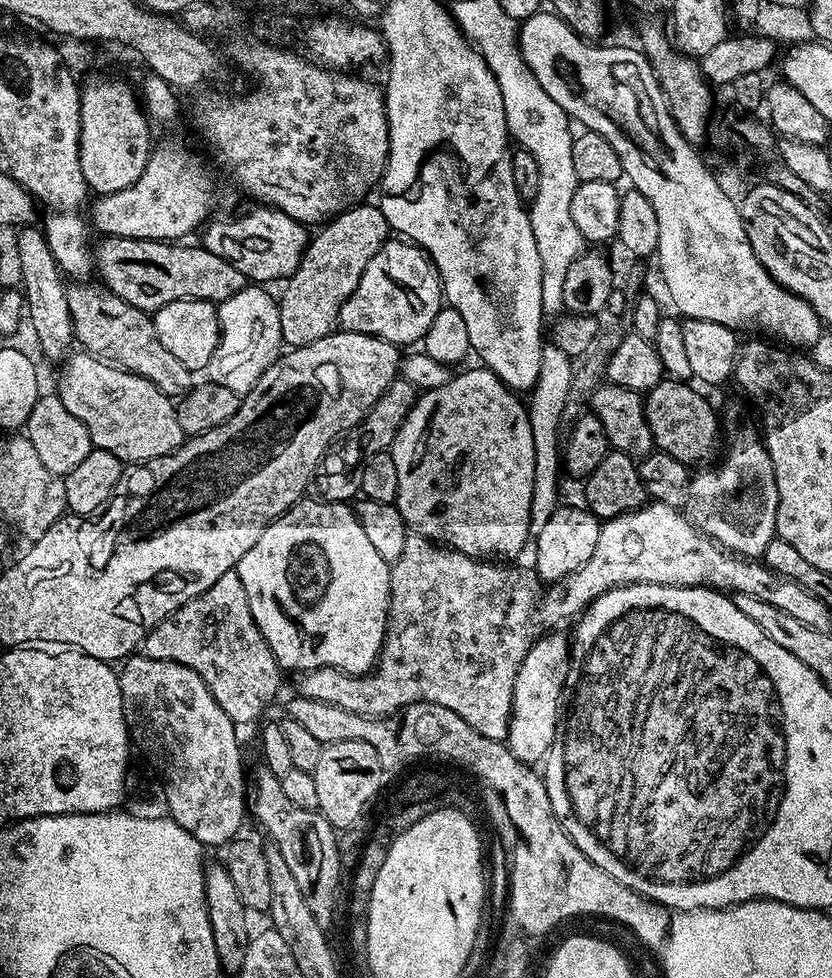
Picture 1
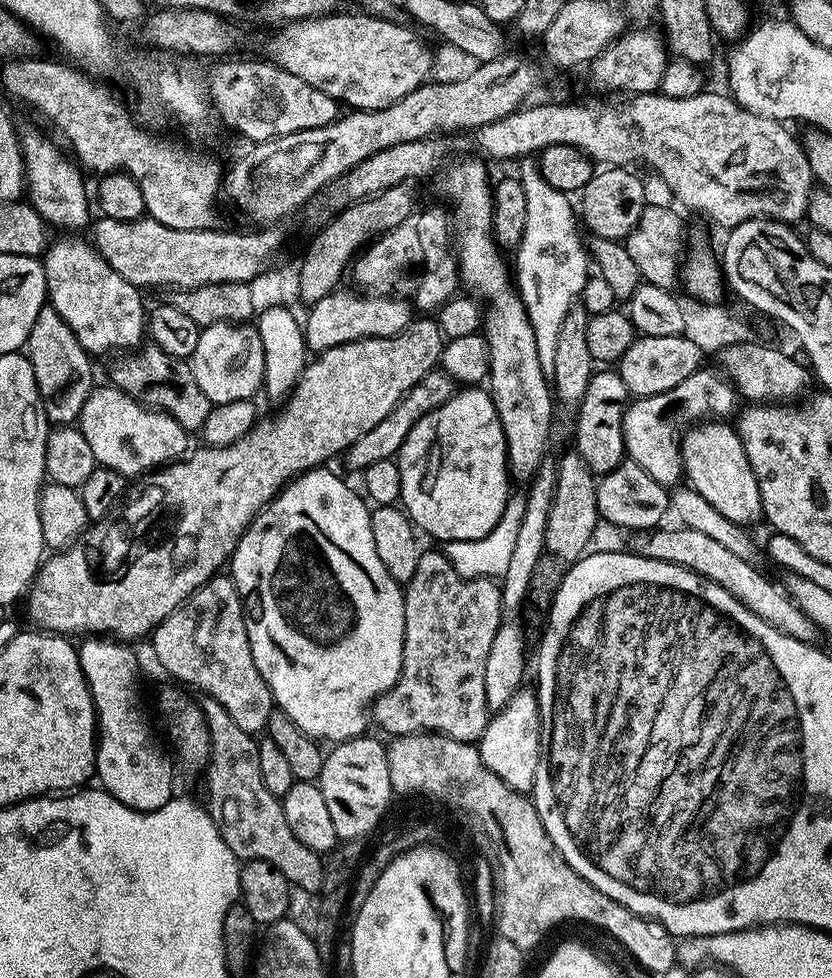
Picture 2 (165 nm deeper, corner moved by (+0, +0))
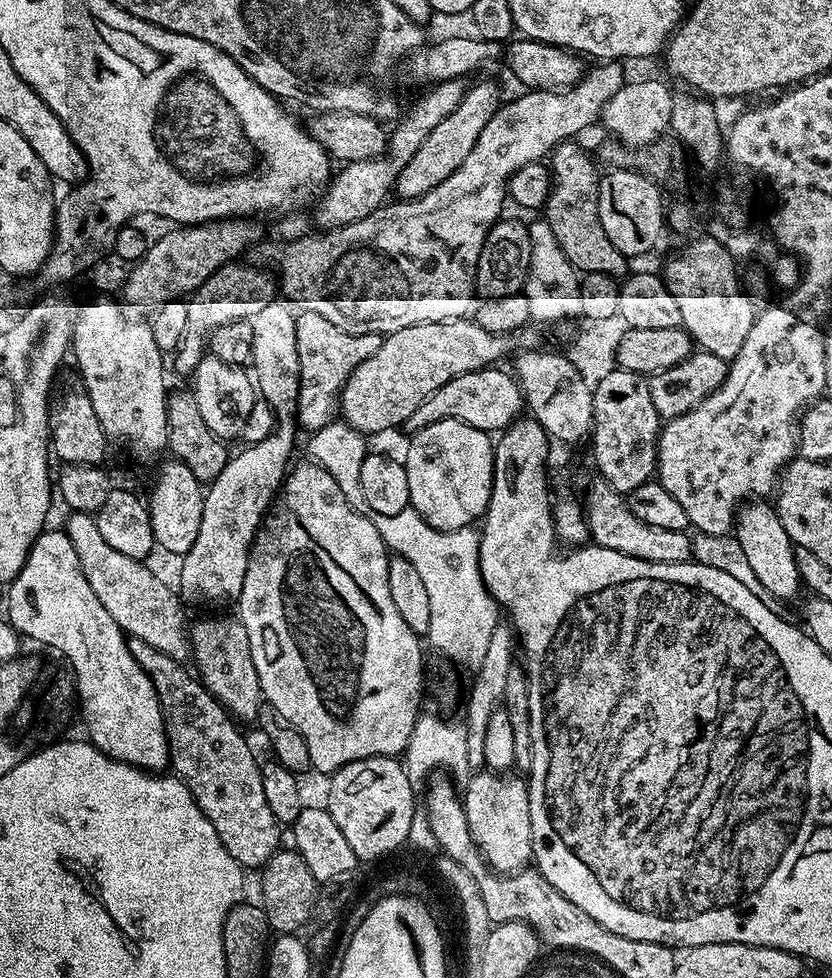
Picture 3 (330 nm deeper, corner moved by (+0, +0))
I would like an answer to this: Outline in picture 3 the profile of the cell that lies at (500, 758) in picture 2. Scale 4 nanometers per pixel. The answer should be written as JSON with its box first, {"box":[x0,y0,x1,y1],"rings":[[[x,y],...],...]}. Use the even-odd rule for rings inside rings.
{"box":[463,770,532,874],"rings":[[[480,770],[468,784],[468,789],[463,789],[464,813],[470,826],[470,834],[476,847],[480,849],[485,864],[494,872],[501,874],[515,874],[529,867],[528,859],[532,856],[532,819],[530,818],[530,798],[528,797],[528,785],[519,775],[497,774],[487,770]]]}

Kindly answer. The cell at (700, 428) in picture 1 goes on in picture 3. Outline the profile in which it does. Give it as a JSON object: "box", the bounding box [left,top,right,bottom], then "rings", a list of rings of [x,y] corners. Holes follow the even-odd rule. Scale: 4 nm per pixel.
{"box":[734,502,802,602],"rings":[[[752,502],[741,507],[736,514],[734,535],[738,546],[746,554],[758,582],[770,590],[770,594],[781,602],[787,602],[802,592],[798,566],[794,562],[794,545],[778,518],[775,507],[768,502]]]}

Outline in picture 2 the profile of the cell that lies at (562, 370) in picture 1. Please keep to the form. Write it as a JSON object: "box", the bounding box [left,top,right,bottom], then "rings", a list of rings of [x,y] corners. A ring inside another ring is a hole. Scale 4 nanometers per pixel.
{"box":[514,159,590,374],"rings":[[[521,159],[518,167],[518,179],[526,190],[526,230],[520,247],[514,252],[514,282],[532,322],[542,370],[545,374],[552,374],[558,362],[558,342],[564,323],[568,321],[568,313],[581,299],[590,275],[590,253],[585,237],[580,237],[582,228],[573,201],[572,204],[568,201],[571,200],[569,193],[554,190],[554,186],[542,178],[535,159]]]}

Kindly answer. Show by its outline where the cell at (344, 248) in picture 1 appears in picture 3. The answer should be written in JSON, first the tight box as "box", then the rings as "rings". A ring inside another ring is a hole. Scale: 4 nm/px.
{"box":[395,80,501,200],"rings":[[[480,80],[473,88],[471,85],[465,91],[462,102],[453,112],[446,114],[446,118],[442,118],[442,122],[438,122],[434,130],[430,130],[426,142],[418,146],[414,158],[410,158],[406,166],[402,166],[402,174],[398,174],[396,179],[395,195],[401,200],[416,200],[419,196],[424,196],[430,190],[434,190],[434,186],[446,182],[446,178],[450,178],[450,174],[454,174],[454,170],[458,170],[458,166],[466,162],[466,154],[474,150],[478,142],[478,134],[482,134],[486,122],[494,118],[501,103],[500,88],[494,81]]]}

